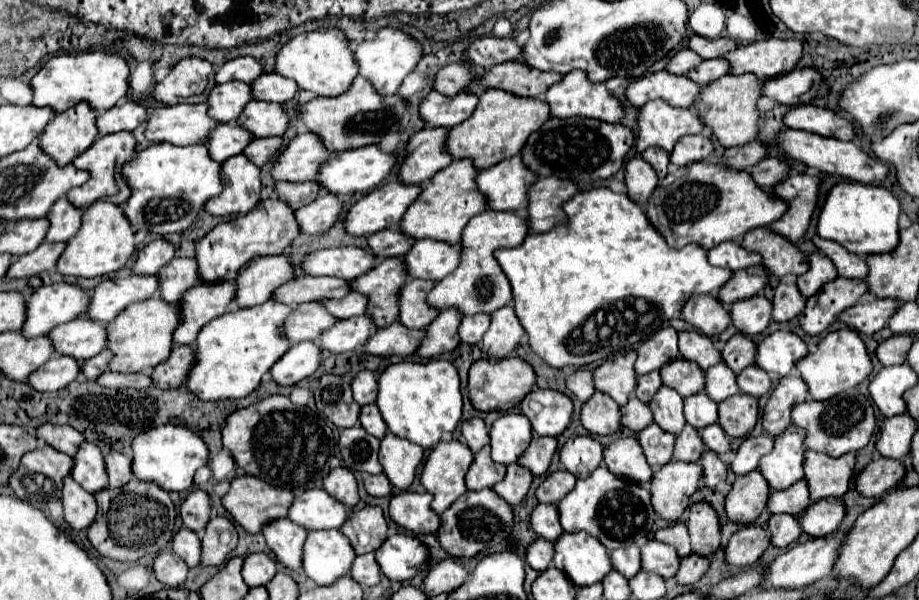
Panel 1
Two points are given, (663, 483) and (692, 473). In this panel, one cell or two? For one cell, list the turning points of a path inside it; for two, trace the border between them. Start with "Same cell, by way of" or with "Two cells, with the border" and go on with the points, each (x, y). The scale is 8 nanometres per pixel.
Same cell, by way of (679, 482)

